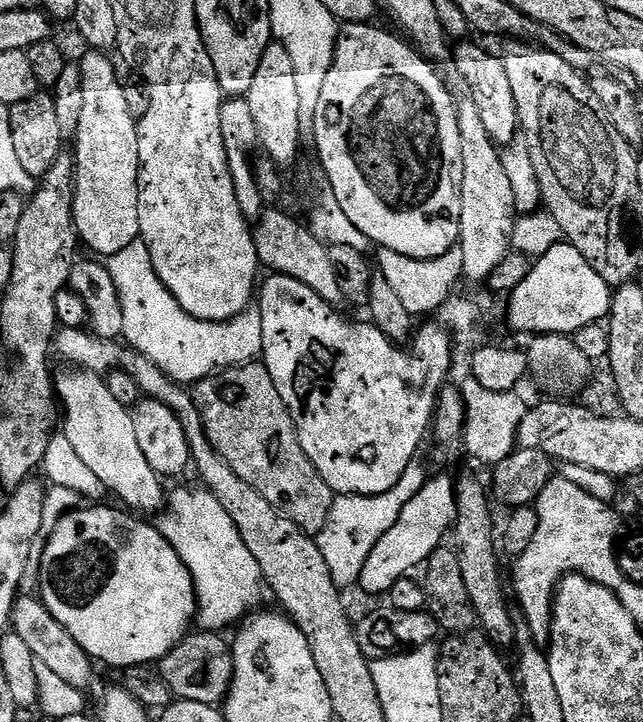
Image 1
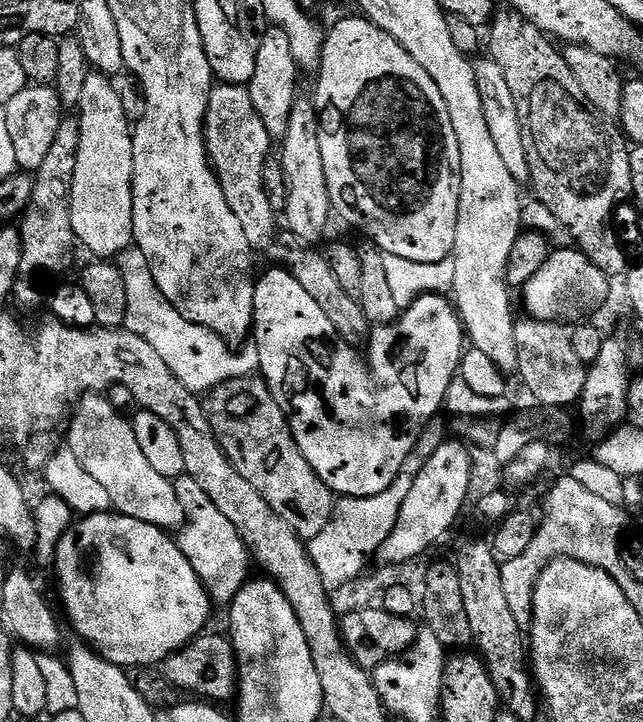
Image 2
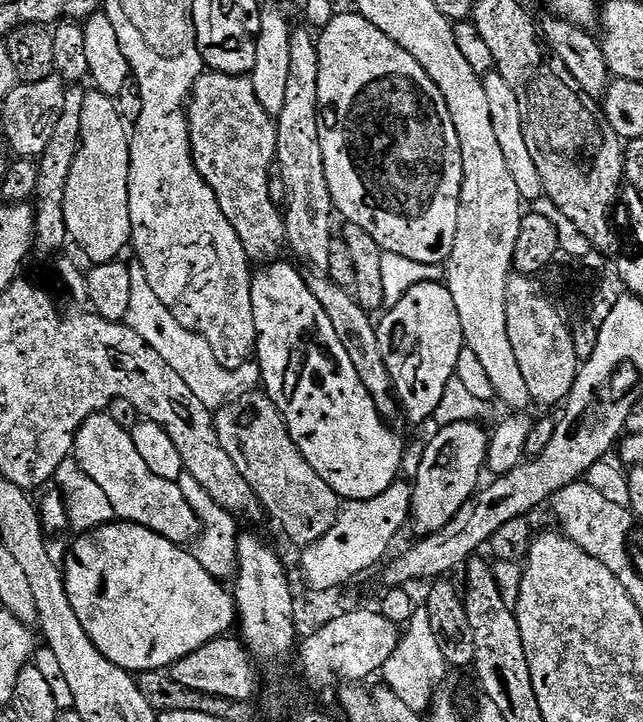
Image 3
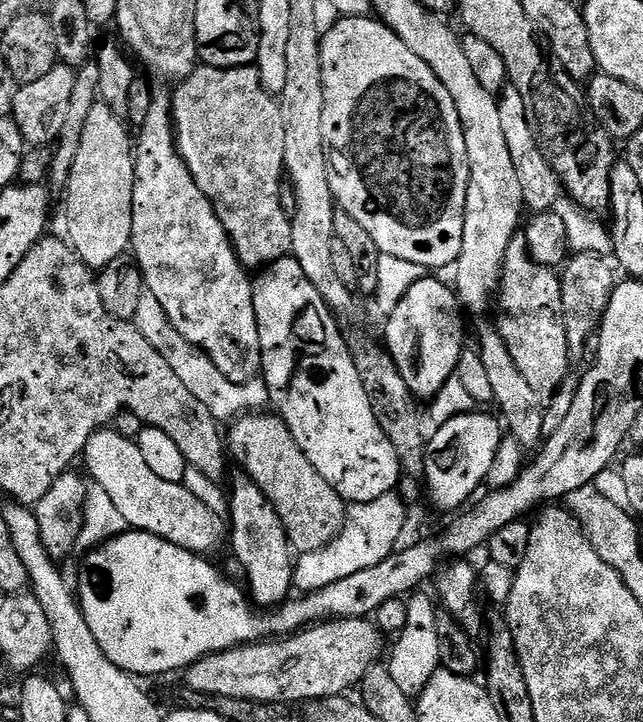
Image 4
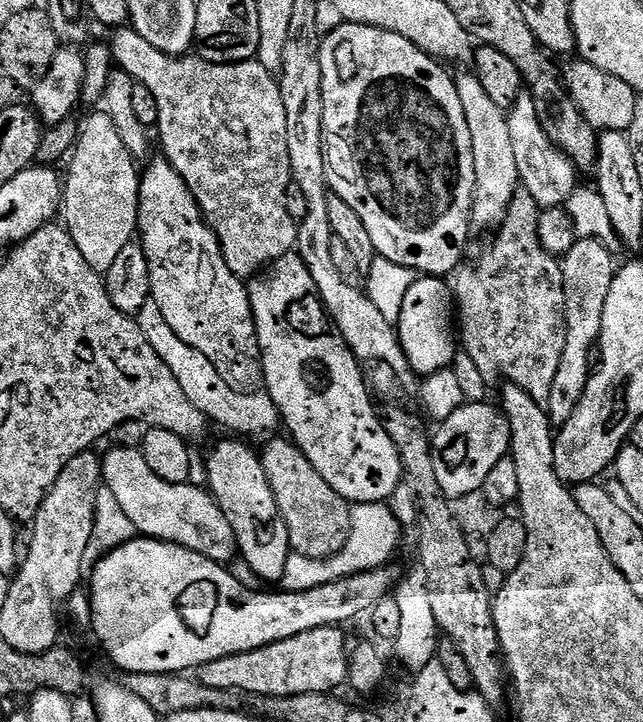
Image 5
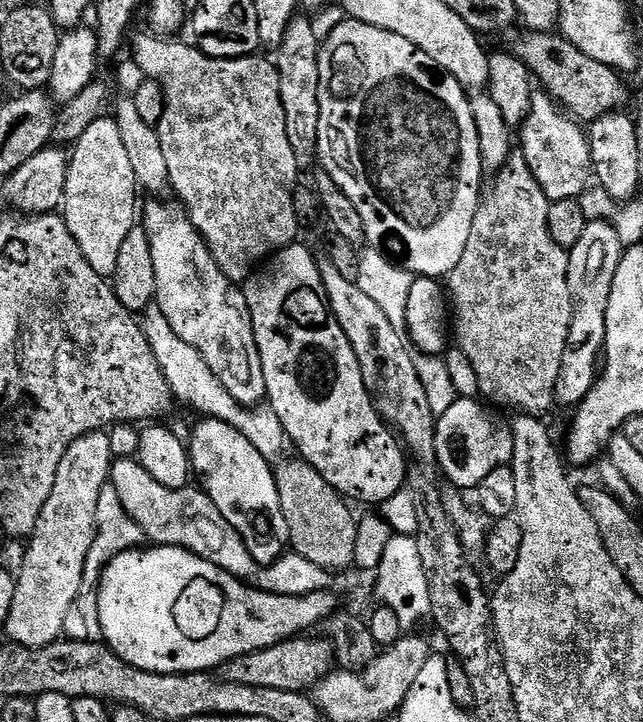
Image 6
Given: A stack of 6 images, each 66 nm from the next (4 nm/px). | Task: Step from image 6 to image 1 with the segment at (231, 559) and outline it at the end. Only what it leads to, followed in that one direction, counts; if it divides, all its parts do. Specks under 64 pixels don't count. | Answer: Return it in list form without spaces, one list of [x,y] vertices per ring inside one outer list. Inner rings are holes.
[[[83,370],[68,371],[72,372],[64,372],[61,376],[59,373],[54,380],[55,395],[58,397],[59,403],[60,400],[64,403],[62,435],[70,438],[74,451],[82,457],[82,462],[86,462],[86,467],[97,476],[98,482],[102,482],[109,493],[113,492],[121,500],[119,503],[125,509],[136,514],[148,514],[144,512],[152,511],[155,513],[157,510],[163,509],[166,503],[166,489],[164,490],[160,485],[163,484],[161,477],[157,476],[156,471],[150,466],[150,462],[146,462],[142,449],[138,446],[138,437],[134,434],[132,412],[126,406],[122,406],[122,402],[116,401],[111,396],[108,381],[103,375]]]

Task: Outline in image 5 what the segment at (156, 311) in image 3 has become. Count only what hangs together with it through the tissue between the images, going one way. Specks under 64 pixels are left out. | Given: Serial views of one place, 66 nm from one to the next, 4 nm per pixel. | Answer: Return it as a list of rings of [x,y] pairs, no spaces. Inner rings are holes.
[[[156,322],[153,328],[145,327],[144,333],[156,353],[162,358],[162,362],[170,366],[174,378],[178,378],[178,386],[182,386],[182,394],[186,394],[186,398],[190,398],[190,402],[194,402],[198,410],[202,410],[202,414],[207,416],[213,425],[221,424],[222,427],[232,431],[229,433],[239,434],[244,438],[260,436],[263,432],[272,432],[276,427],[278,429],[281,427],[280,411],[268,395],[260,390],[236,392],[224,381],[222,374],[214,370],[210,358],[182,343],[174,334],[174,330],[170,330],[170,326]]]

